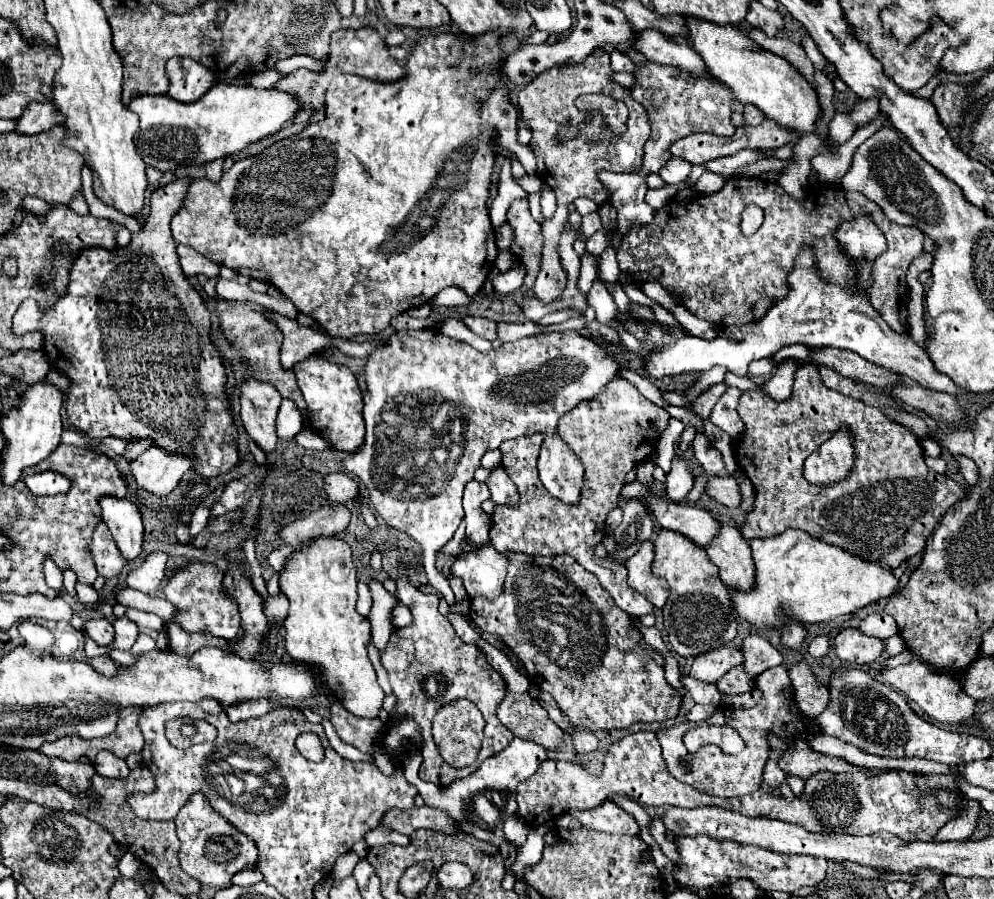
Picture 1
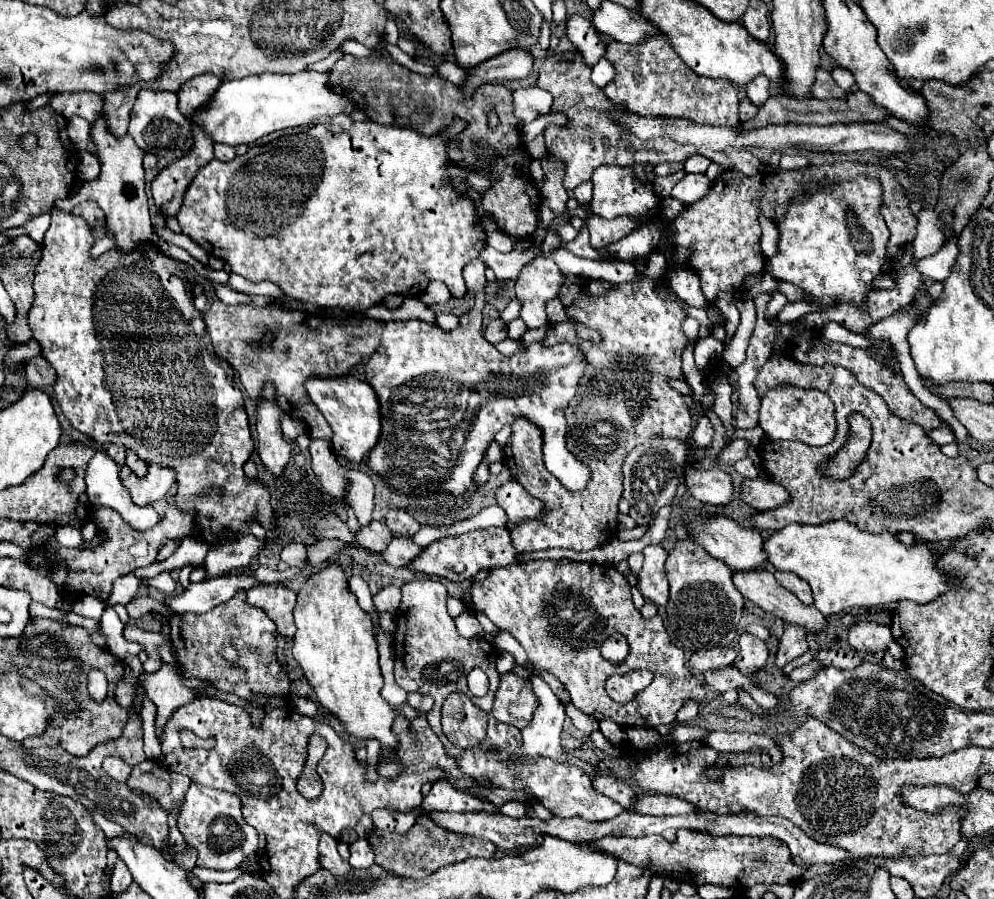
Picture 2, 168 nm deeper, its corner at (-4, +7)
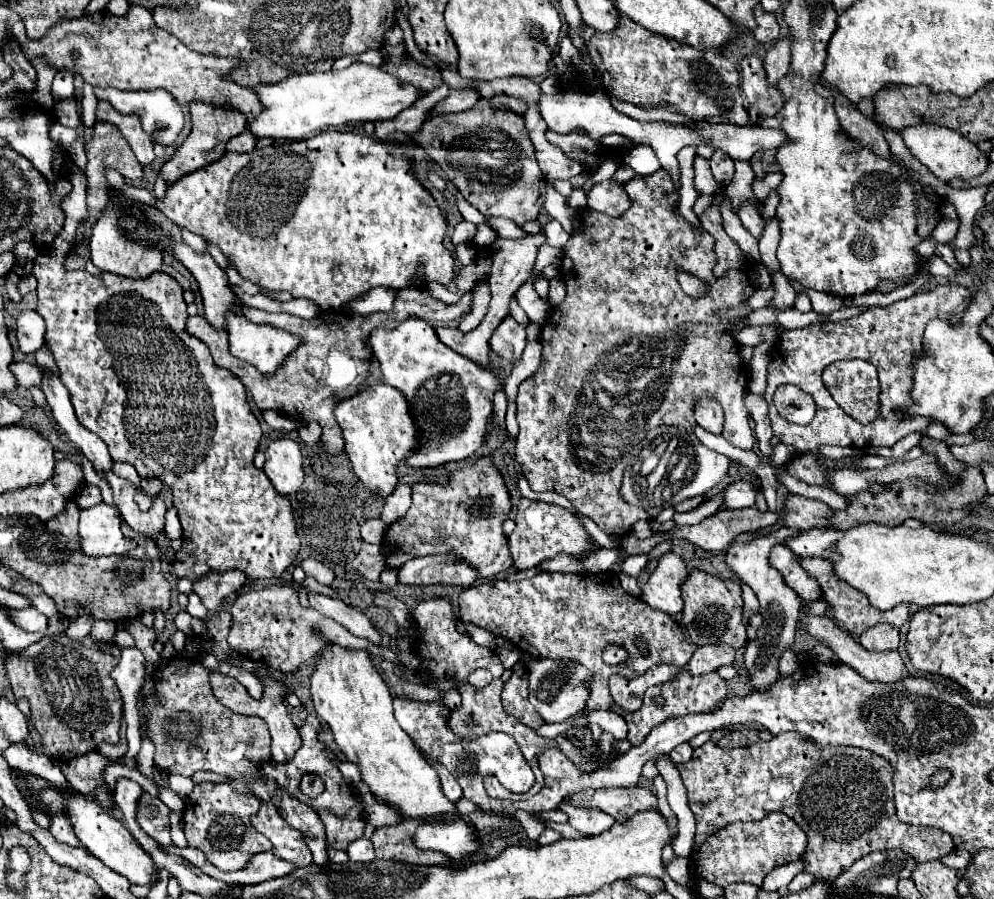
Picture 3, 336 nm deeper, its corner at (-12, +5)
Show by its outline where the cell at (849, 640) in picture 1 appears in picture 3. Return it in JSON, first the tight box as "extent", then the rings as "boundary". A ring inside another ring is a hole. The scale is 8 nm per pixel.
{"extent":[860,625,900,651],"boundary":[[[876,625],[860,635],[860,643],[870,651],[894,651],[900,645],[900,631],[890,625]]]}

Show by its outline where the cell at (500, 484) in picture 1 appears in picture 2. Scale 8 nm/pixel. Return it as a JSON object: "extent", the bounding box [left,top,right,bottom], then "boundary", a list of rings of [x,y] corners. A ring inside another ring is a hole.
{"extent":[496,479,542,529],"boundary":[[[510,479],[508,483],[500,485],[496,491],[496,501],[498,505],[506,511],[508,515],[508,529],[514,527],[516,523],[524,519],[538,517],[542,511],[542,501],[532,497],[518,481]]]}

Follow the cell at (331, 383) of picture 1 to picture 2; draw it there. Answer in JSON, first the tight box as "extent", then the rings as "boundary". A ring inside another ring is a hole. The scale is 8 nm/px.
{"extent":[306,375,380,463],"boundary":[[[352,375],[342,377],[308,377],[306,391],[314,405],[322,411],[328,425],[332,427],[332,449],[336,455],[344,455],[350,463],[360,463],[366,459],[368,451],[378,441],[380,431],[380,407],[374,389]]]}

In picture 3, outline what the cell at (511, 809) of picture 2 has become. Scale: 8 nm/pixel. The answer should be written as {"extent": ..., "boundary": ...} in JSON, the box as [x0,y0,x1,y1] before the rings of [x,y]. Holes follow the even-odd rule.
{"extent":[514,811,544,843],"boundary":[[[518,811],[518,813],[514,815],[514,819],[522,825],[522,829],[526,831],[526,837],[536,843],[536,839],[538,839],[538,837],[542,835],[542,831],[544,831],[542,821],[538,821],[534,815],[530,815],[530,813],[526,813],[526,811]]]}

